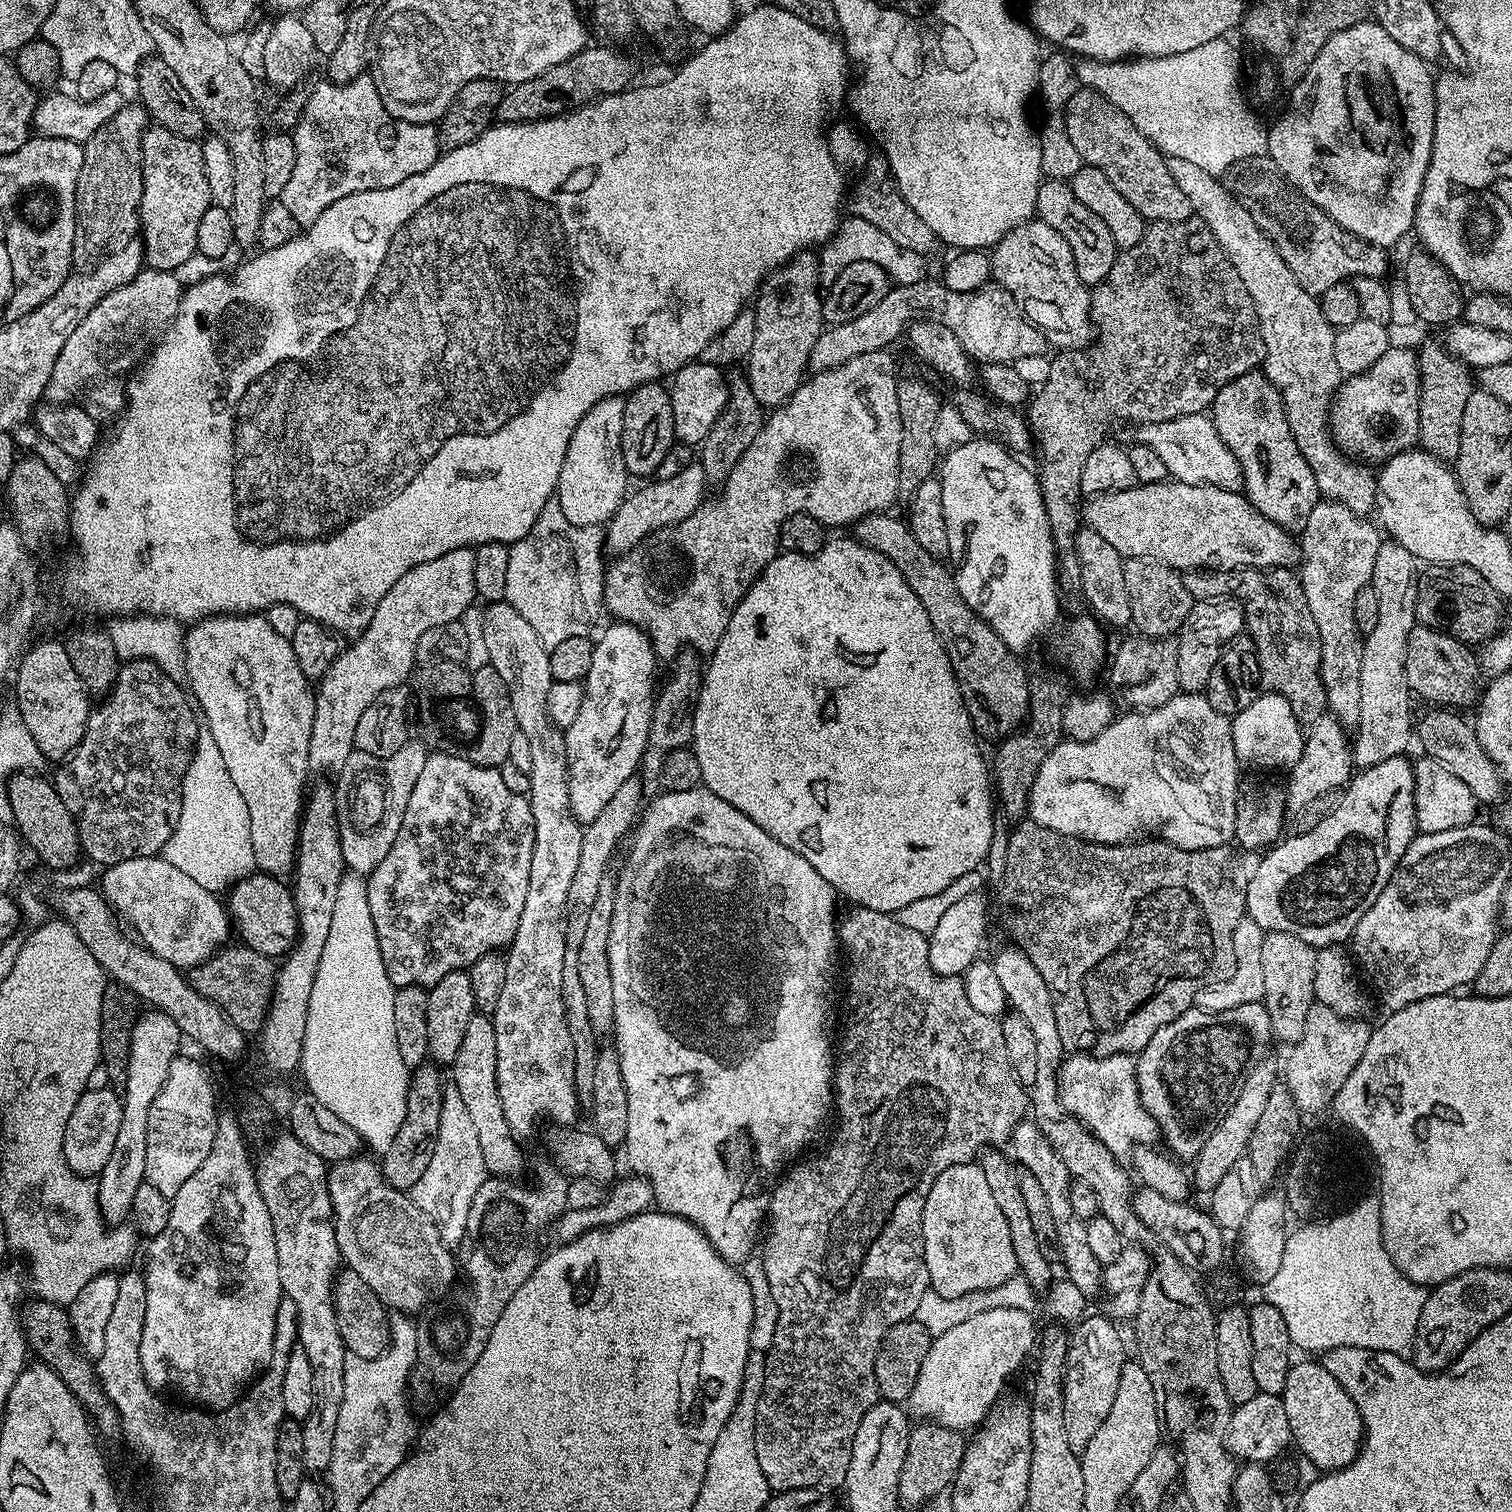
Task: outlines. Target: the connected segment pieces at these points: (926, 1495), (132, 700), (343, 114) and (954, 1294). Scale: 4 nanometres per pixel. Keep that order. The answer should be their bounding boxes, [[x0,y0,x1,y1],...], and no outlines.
[[898,1422,966,1508],[54,660,200,866],[278,75,442,226],[920,1162,1017,1298]]

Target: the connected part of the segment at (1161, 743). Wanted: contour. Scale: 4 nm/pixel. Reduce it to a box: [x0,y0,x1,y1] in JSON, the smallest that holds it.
[1027,692,1238,850]

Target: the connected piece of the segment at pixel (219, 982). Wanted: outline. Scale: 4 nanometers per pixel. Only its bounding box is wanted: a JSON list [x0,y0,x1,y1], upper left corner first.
[190,946,277,1034]

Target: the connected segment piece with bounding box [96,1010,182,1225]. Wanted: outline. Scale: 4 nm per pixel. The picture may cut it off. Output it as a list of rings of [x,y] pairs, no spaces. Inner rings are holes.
[[[144,1010],[136,1017],[130,1034],[130,1058],[126,1070],[126,1082],[122,1089],[122,1122],[118,1125],[118,1134],[114,1141],[114,1151],[106,1166],[102,1166],[96,1180],[98,1186],[98,1206],[100,1215],[113,1225],[125,1223],[129,1219],[134,1190],[145,1183],[146,1174],[146,1130],[150,1126],[150,1106],[154,1106],[154,1098],[158,1098],[158,1090],[162,1090],[162,1082],[166,1082],[166,1074],[170,1074],[170,1062],[181,1055],[182,1037],[180,1028],[166,1013],[157,1010]]]

